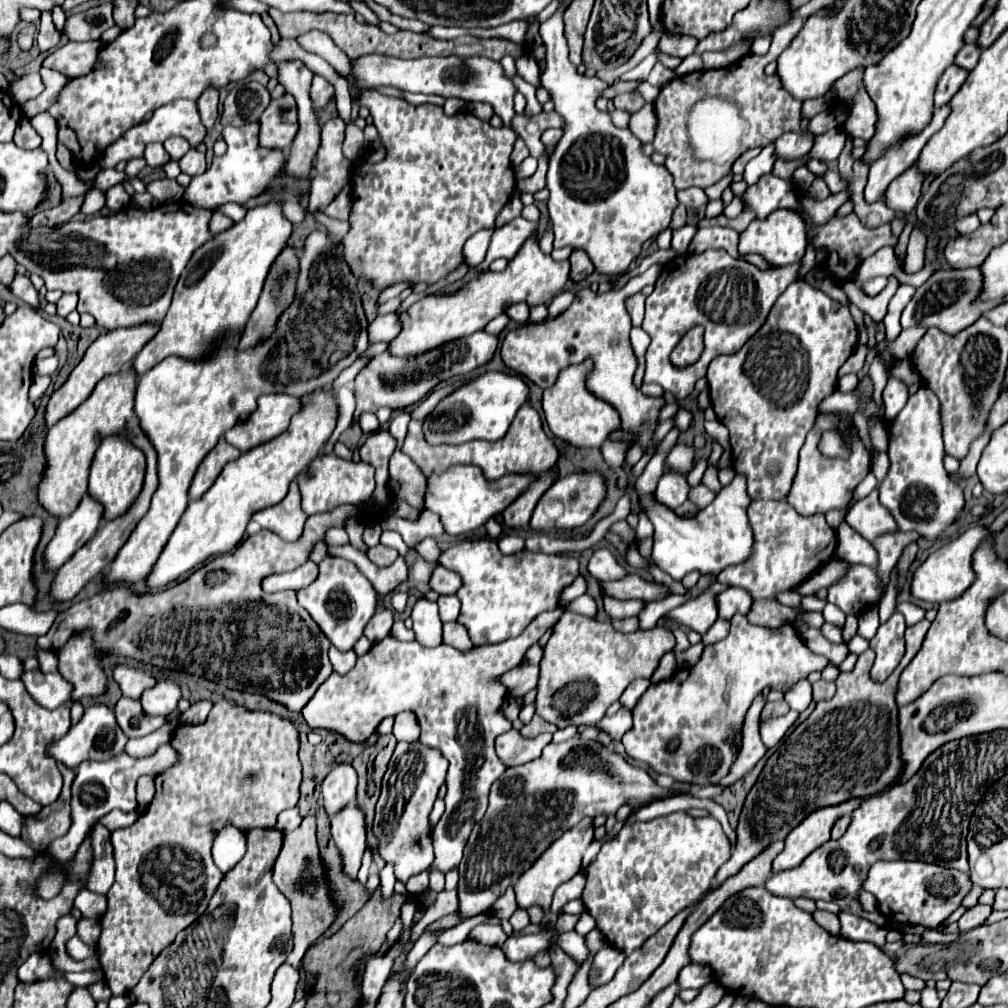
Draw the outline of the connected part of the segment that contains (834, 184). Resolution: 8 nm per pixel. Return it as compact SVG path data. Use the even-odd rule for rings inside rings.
M828 171L828 173L824 175L824 181L826 181L826 185L828 185L828 189L830 189L832 195L844 191L846 185L848 185L848 181L844 181L844 179L840 177L840 173L834 173L834 171Z

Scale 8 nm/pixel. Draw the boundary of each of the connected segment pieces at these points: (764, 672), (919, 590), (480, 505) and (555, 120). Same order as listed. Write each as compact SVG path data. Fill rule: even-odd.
M734 615L730 619L730 633L714 643L706 645L702 659L690 667L690 669L680 669L674 673L672 681L660 681L650 685L650 689L642 695L634 709L634 727L622 737L622 743L626 747L626 753L630 759L642 761L650 765L656 773L670 775L674 781L690 781L696 787L706 787L712 783L718 783L724 775L728 775L730 765L734 761L734 747L728 745L728 739L732 733L736 733L742 727L744 715L748 707L752 705L754 697L768 691L768 689L780 689L786 693L796 681L806 679L808 673L812 671L822 671L830 661L822 655L812 653L804 641L798 637L794 625L784 625L778 629L766 629L752 625L744 615ZM678 737L680 747L670 753L666 749L666 743Z
M970 527L964 531L958 539L946 543L938 551L930 553L928 559L914 571L912 575L912 585L910 585L910 595L920 601L930 601L930 603L944 603L960 597L970 583L974 581L974 571L972 571L972 553L980 545L982 537L986 537L986 527Z
M454 465L442 473L434 473L426 477L426 493L424 493L424 509L432 511L440 517L444 533L462 535L478 529L490 517L502 513L532 481L536 475L506 475L498 481L484 479L482 471L474 465Z
M560 5L550 19L540 23L540 37L546 45L548 65L542 75L542 87L550 91L556 111L566 119L564 137L558 141L548 167L544 155L546 147L542 145L540 135L548 127L562 129L562 117L558 117L556 111L514 117L512 129L524 139L530 155L538 159L536 173L528 179L518 181L516 191L536 193L548 187L548 211L554 223L554 249L566 245L570 245L572 249L584 249L598 273L614 277L626 273L628 265L640 255L642 245L648 239L670 227L672 211L678 207L672 175L664 167L654 165L652 159L646 157L642 151L642 143L652 143L656 131L654 101L659 88L647 81L642 82L636 91L645 99L645 105L631 115L628 128L632 133L618 129L610 121L610 115L598 111L594 105L602 89L608 87L608 83L600 81L596 76L578 75L576 67L568 61L562 13L564 5Z

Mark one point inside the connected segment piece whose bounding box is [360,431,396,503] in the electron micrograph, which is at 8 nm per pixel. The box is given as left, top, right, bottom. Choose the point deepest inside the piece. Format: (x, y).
(378, 447)

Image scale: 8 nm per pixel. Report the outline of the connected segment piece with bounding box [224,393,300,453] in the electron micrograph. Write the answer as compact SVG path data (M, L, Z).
M284 393L262 395L258 399L258 409L248 417L248 421L226 431L224 439L244 453L284 433L290 423L290 417L298 409L300 403L296 397Z

